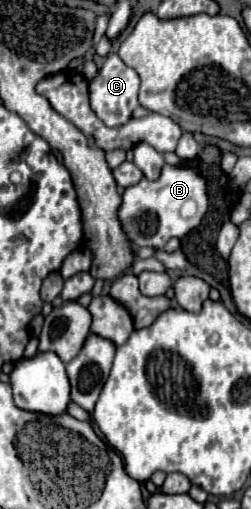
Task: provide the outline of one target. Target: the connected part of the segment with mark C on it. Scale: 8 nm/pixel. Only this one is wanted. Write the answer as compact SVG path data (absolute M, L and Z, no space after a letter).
M108 55L106 63L102 65L100 73L96 75L96 79L90 83L90 103L92 103L92 111L108 125L108 127L118 127L124 125L126 121L130 121L132 111L138 107L138 87L140 87L140 79L138 73L134 69L130 69L118 55Z

